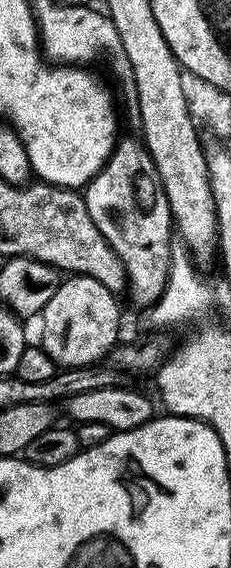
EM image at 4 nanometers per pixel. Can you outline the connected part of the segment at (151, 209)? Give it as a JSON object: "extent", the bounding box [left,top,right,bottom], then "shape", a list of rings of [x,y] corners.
{"extent":[83,137,174,308],"shape":[[[121,137],[113,148],[112,155],[108,157],[108,163],[92,177],[92,181],[83,191],[83,195],[86,208],[90,212],[90,220],[94,220],[94,224],[98,224],[98,232],[102,232],[102,236],[108,241],[110,248],[114,248],[114,252],[118,252],[118,256],[122,260],[124,271],[128,277],[126,294],[132,297],[134,305],[151,308],[162,296],[168,283],[174,249],[174,243],[172,243],[172,238],[174,242],[174,227],[170,204],[166,200],[166,192],[162,188],[158,168],[143,141],[139,137]]]}

